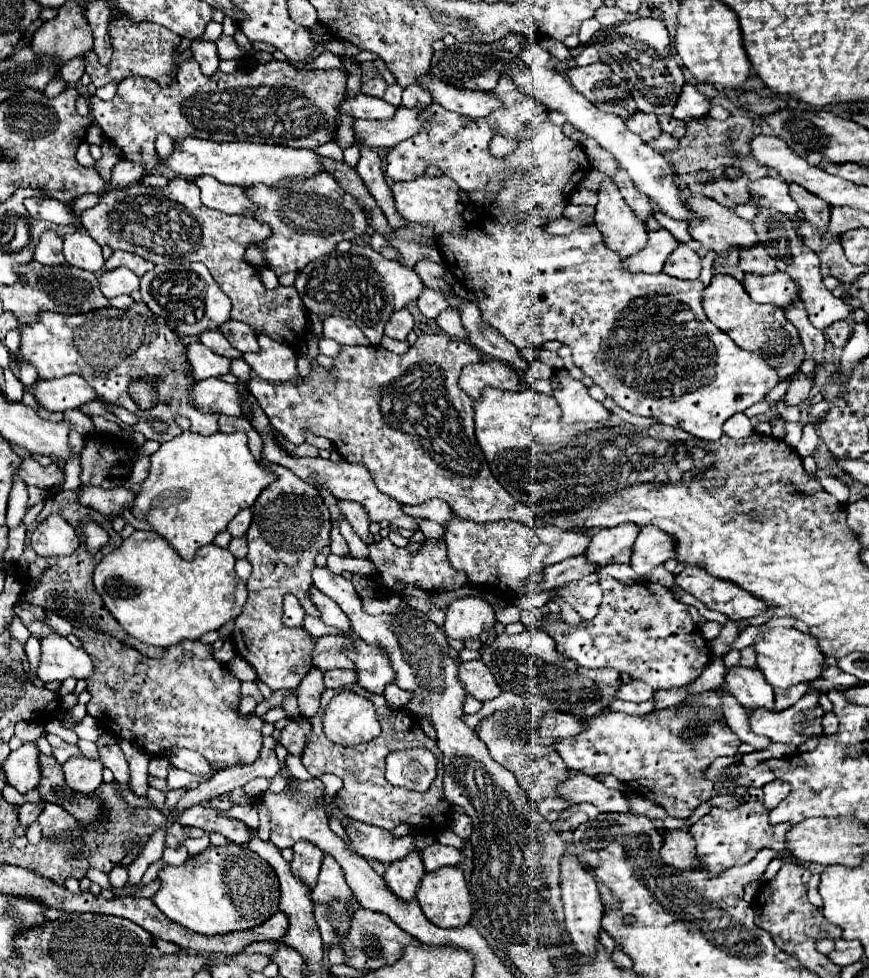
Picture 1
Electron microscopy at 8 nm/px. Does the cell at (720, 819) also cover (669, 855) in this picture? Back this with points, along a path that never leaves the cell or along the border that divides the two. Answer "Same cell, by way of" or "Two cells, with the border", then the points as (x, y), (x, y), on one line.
Two cells, with the border (688, 830), (691, 833), (692, 841), (694, 841), (694, 849), (696, 854), (695, 864)

